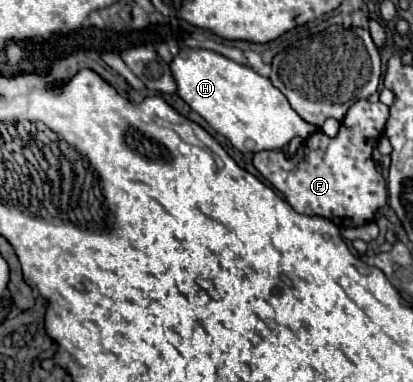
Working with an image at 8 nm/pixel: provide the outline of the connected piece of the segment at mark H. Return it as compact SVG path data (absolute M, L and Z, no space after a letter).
M184 48L172 60L170 68L178 84L178 94L242 153L282 150L294 136L306 140L310 132L318 132L318 126L302 120L286 96L266 76L218 52Z

